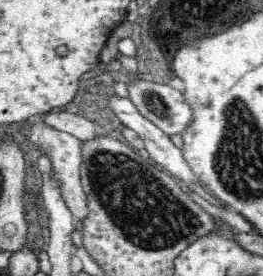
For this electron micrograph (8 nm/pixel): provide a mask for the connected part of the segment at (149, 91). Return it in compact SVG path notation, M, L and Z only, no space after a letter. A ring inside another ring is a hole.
M159 80L137 81L129 89L129 99L151 120L157 127L161 128L171 137L183 136L183 133L193 125L195 121L195 108L191 106L185 92L168 86L167 82L159 83Z

